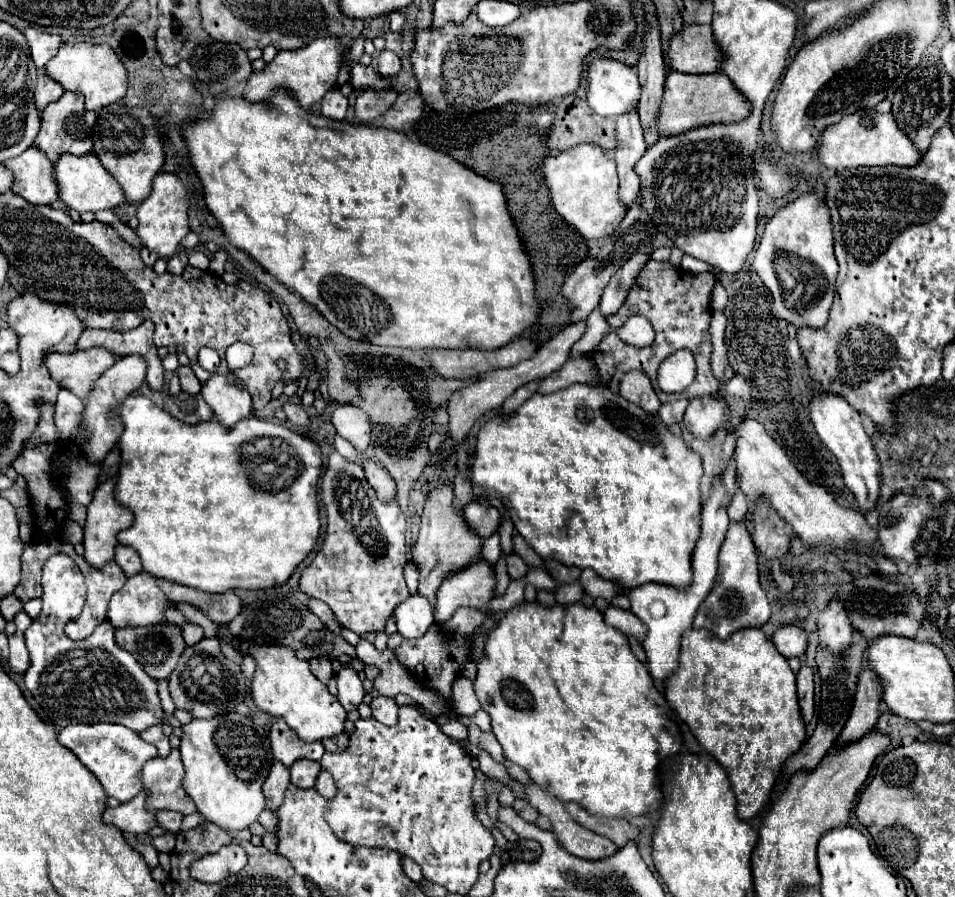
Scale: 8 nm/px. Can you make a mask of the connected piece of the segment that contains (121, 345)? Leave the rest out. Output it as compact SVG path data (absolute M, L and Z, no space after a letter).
M150 320L142 322L138 328L128 330L128 332L86 328L78 340L78 348L84 350L92 346L104 346L116 356L128 356L128 354L144 356L148 364L146 382L152 390L158 392L162 390L162 384L164 384L164 368L162 368L162 360L158 356L152 336L154 336L154 324Z

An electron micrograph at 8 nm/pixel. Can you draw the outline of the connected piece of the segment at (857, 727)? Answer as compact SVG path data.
M864 666L864 672L860 672L858 690L852 714L840 734L840 742L852 742L866 732L870 732L876 726L876 720L882 710L882 688L876 672L872 672L868 666Z

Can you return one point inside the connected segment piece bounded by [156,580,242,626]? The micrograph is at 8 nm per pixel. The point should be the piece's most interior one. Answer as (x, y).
(221, 609)

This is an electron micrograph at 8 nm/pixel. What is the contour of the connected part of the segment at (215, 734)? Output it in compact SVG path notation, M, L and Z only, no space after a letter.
M230 712L224 716L216 716L210 720L198 720L194 718L190 724L182 726L182 742L180 742L180 754L184 762L184 790L186 794L194 800L198 812L212 824L224 828L226 832L236 832L236 830L246 830L250 824L254 824L260 816L260 812L266 808L264 806L264 794L262 794L262 784L270 772L272 766L272 750L270 750L270 740L268 732L258 726L252 718L240 716L238 712Z

